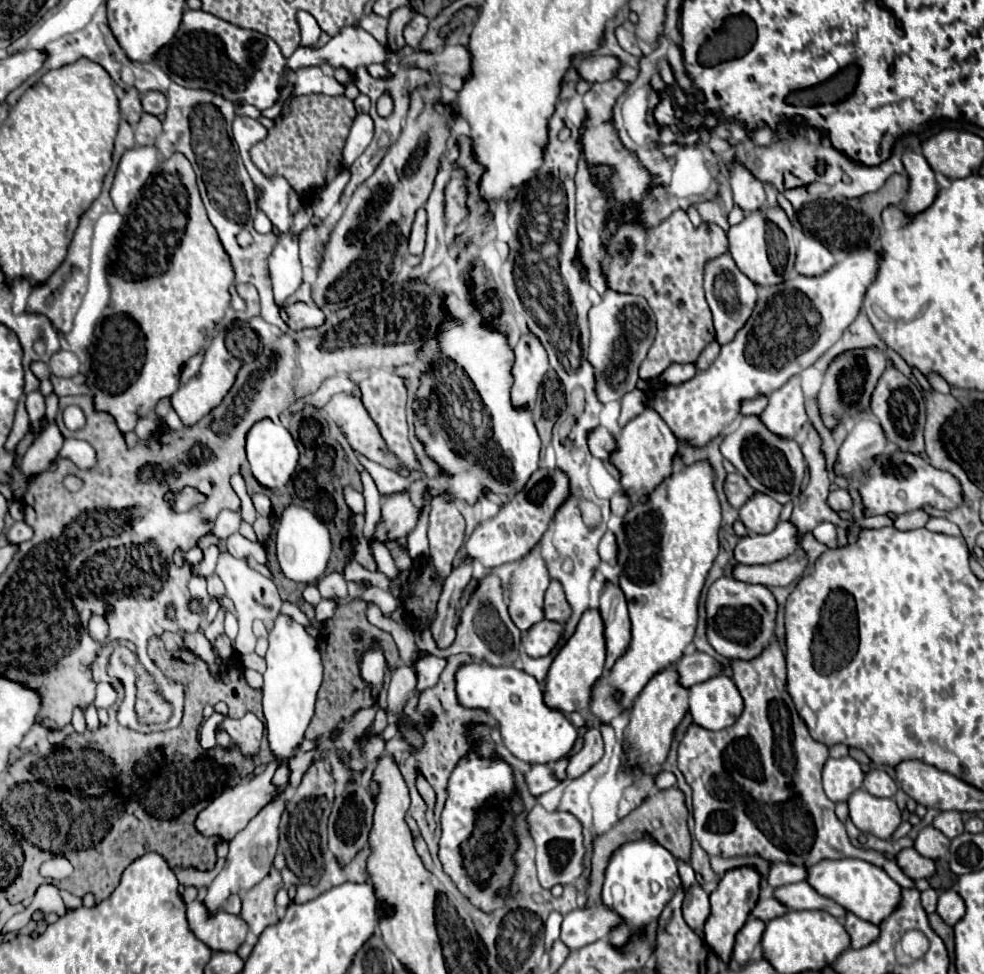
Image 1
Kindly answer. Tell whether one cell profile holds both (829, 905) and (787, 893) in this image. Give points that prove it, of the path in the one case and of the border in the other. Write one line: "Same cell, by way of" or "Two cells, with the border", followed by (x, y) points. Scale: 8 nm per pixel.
Same cell, by way of (807, 894)

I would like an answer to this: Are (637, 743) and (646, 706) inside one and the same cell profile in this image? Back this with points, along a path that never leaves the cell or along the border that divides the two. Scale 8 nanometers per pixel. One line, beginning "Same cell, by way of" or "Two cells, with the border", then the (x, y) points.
Same cell, by way of (649, 731)

